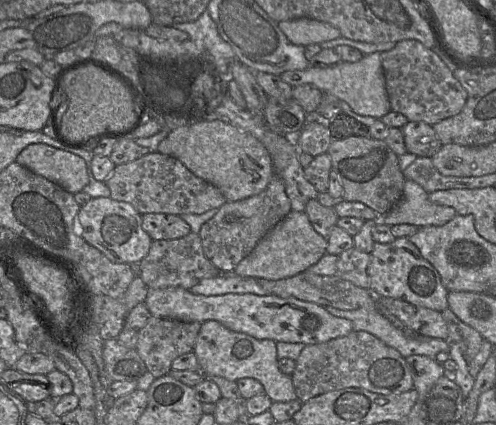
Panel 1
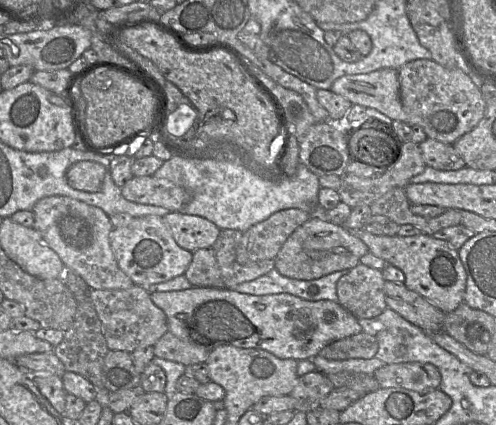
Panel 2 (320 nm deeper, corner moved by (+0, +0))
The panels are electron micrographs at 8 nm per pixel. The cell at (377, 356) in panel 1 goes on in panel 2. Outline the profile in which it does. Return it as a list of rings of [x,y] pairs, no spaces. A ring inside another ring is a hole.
[[[430,363],[386,364],[373,374],[381,388],[405,388],[413,391],[438,389],[439,370]]]

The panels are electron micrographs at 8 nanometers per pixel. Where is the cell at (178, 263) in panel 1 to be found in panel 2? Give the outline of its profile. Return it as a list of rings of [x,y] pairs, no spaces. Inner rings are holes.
[[[220,229],[217,240],[209,247],[195,250],[190,265],[184,273],[192,286],[231,288],[236,284],[254,280],[274,268],[274,259],[265,259],[247,265],[239,264],[236,252],[243,232],[235,229]]]

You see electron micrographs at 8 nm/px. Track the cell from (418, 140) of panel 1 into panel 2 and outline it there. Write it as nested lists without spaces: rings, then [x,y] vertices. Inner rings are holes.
[[[427,137],[418,144],[426,166],[438,170],[459,170],[465,165],[459,153],[450,144]]]

